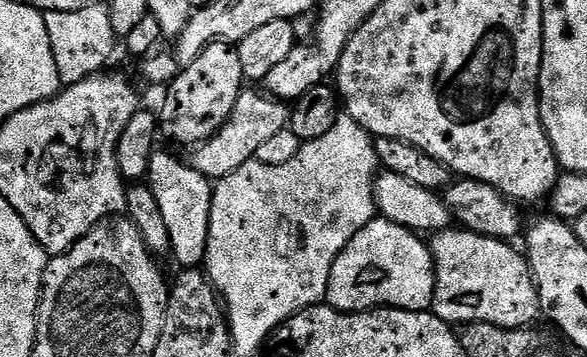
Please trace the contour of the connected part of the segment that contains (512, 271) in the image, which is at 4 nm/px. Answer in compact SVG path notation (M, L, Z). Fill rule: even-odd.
M464 230L453 231L436 233L431 240L433 265L437 275L431 305L433 315L450 326L494 324L500 328L530 327L534 323L532 320L541 312L541 299L537 293L537 283L533 281L533 270L529 267L528 259L520 251L517 253L512 248L512 243L504 240Z

